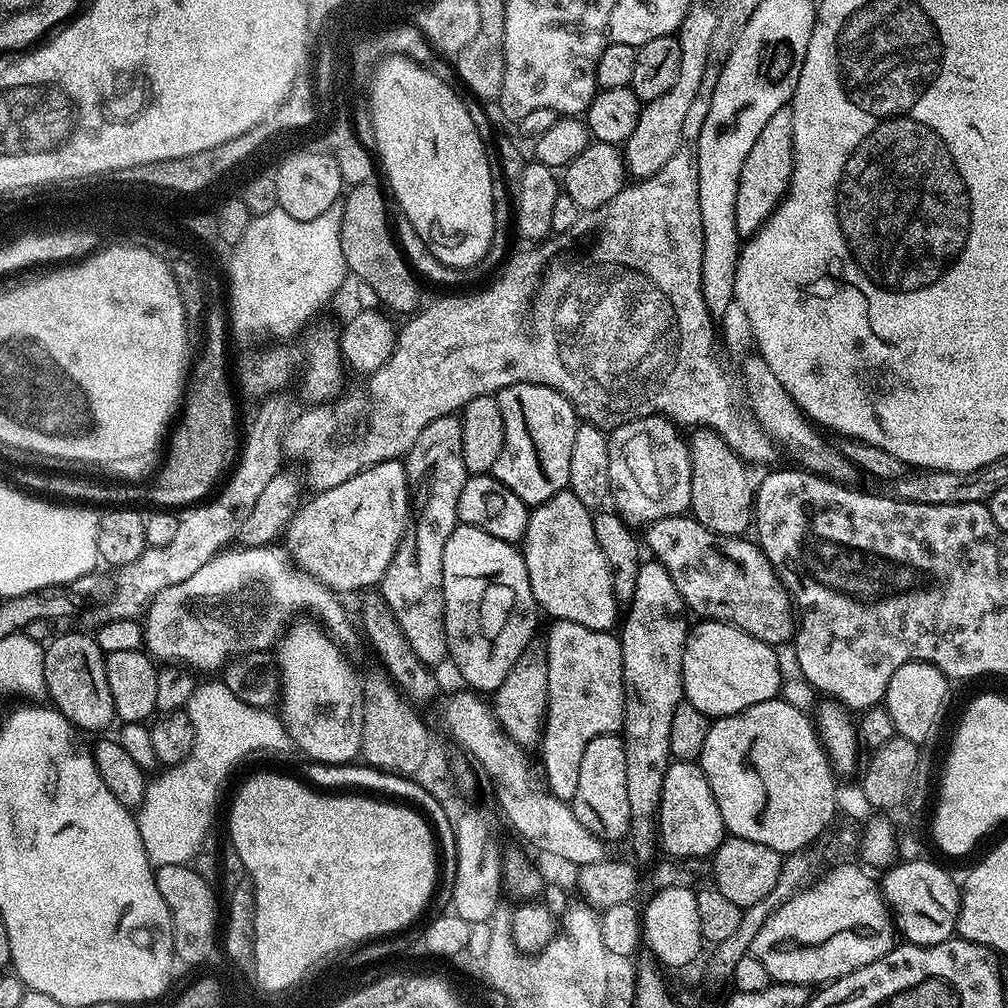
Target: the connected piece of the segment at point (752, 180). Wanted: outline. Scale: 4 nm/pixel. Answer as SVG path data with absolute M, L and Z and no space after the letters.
M791 105L782 107L766 122L765 129L758 134L753 149L747 154L739 174L738 197L735 202L735 222L742 238L758 234L772 217L791 188L793 164L793 110Z

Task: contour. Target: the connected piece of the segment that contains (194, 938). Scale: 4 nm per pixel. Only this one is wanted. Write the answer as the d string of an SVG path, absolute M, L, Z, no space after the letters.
M175 864L155 869L158 894L166 904L172 919L172 950L177 961L187 966L203 965L204 959L218 948L218 922L216 926L216 896L212 893L213 885L198 876L194 867L188 864Z

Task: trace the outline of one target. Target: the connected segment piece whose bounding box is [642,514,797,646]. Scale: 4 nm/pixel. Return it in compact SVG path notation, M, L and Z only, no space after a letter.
M681 514L679 516L667 516L664 519L658 519L652 521L649 525L645 527L645 536L642 536L645 547L652 550L653 556L670 574L672 579L674 579L674 586L678 588L678 592L682 594L684 598L685 607L692 613L692 611L697 615L698 618L708 619L708 620L718 620L726 621L728 624L735 625L736 628L740 628L746 634L750 634L754 638L758 638L762 642L773 646L781 646L793 639L797 621L794 619L794 604L790 599L790 594L788 590L780 583L780 577L776 574L776 569L767 558L764 557L764 552L760 549L759 543L753 542L751 539L745 537L716 537L712 532L706 530L704 526L696 519L694 519L690 514Z

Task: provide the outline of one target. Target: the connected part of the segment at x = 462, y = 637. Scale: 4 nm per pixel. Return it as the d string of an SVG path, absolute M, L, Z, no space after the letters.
M457 523L454 534L446 540L446 550L442 556L442 582L444 583L444 625L446 626L446 642L448 643L448 656L456 663L456 668L460 671L460 676L472 688L477 688L477 693L492 694L496 689L506 682L506 674L510 674L510 666L518 662L522 650L526 650L528 644L533 643L536 632L536 616L538 609L536 599L530 590L530 578L526 574L526 562L523 551L517 545L502 542L502 538L494 538L494 534L486 534L486 530L478 530L478 526Z

